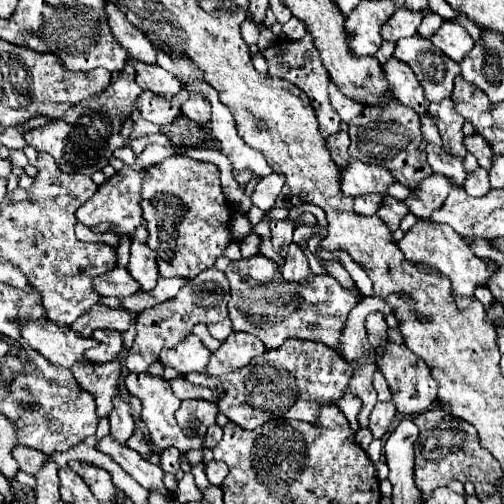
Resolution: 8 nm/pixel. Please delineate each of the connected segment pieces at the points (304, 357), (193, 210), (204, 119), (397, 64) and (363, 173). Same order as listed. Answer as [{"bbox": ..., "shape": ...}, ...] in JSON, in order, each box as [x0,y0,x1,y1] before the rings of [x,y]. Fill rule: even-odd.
[{"bbox":[200,338,354,430],"shape":[[[290,338],[288,342],[284,342],[284,346],[276,350],[268,350],[266,354],[254,358],[248,366],[230,372],[228,378],[204,376],[200,384],[218,392],[226,390],[228,394],[224,396],[220,394],[218,400],[220,412],[228,412],[224,416],[228,416],[228,420],[238,424],[240,428],[252,430],[276,418],[294,418],[310,424],[316,422],[316,410],[322,404],[332,404],[344,396],[352,370],[354,368],[336,350],[320,342]],[[222,398],[224,398],[224,408],[222,408]]]},{"bbox":[140,156,232,279],"shape":[[[170,156],[164,158],[160,164],[146,168],[148,178],[142,182],[140,192],[140,208],[144,226],[148,230],[148,248],[156,252],[158,262],[158,274],[160,276],[180,276],[180,278],[192,279],[198,276],[202,270],[216,264],[216,260],[224,254],[224,248],[232,242],[230,234],[230,206],[220,186],[220,170],[216,164],[192,160],[188,156]]]},{"bbox":[180,94,210,126],"shape":[[[190,94],[190,98],[186,102],[182,102],[180,110],[184,112],[184,116],[188,116],[190,120],[198,122],[200,126],[208,124],[210,118],[210,102],[198,94]]]},{"bbox":[382,58,428,116],"shape":[[[390,58],[386,64],[382,64],[382,68],[384,68],[386,78],[392,86],[394,98],[400,104],[416,110],[422,116],[426,112],[428,100],[424,98],[424,90],[420,86],[420,82],[416,80],[412,68],[408,64],[396,60],[396,58]]]},{"bbox":[340,158,396,198],"shape":[[[356,158],[348,160],[348,166],[340,170],[340,186],[342,192],[348,196],[360,196],[360,194],[380,194],[382,198],[386,196],[388,184],[396,182],[388,170],[382,166],[372,166],[358,162]]]}]

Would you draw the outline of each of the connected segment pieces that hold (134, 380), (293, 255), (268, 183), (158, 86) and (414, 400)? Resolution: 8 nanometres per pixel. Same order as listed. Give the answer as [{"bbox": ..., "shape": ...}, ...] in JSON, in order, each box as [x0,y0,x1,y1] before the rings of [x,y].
[{"bbox":[124,372,204,452],"shape":[[[144,372],[144,374],[128,374],[126,380],[124,380],[124,384],[126,384],[126,390],[142,402],[140,418],[142,418],[142,422],[144,422],[146,428],[148,428],[148,440],[150,440],[158,450],[164,450],[164,448],[174,446],[174,448],[178,448],[180,452],[188,452],[188,450],[192,450],[192,448],[200,448],[200,446],[202,446],[204,436],[188,438],[188,436],[180,430],[180,426],[176,424],[174,412],[178,410],[180,400],[172,394],[172,390],[170,390],[170,386],[168,386],[168,382],[166,382],[164,378],[160,378],[160,376],[150,376],[150,374],[146,374],[146,372]]]},{"bbox":[282,242,310,282],"shape":[[[292,242],[288,246],[288,254],[284,258],[284,266],[282,266],[282,274],[286,280],[296,280],[296,282],[306,282],[310,276],[310,266],[308,266],[308,258],[306,254],[300,250],[300,246],[296,242]]]},{"bbox":[252,174,284,212],"shape":[[[282,174],[264,176],[264,178],[258,182],[258,186],[256,186],[254,194],[252,194],[252,202],[254,202],[260,210],[268,212],[268,210],[274,206],[276,198],[278,198],[278,194],[280,194],[280,190],[282,190],[282,186],[284,186],[284,176],[282,176]]]},{"bbox":[126,58,182,96],"shape":[[[126,58],[134,70],[136,70],[136,84],[142,88],[142,90],[150,90],[154,94],[160,94],[160,96],[174,96],[182,90],[182,84],[166,70],[162,70],[160,66],[156,64],[144,64],[144,62],[136,62],[134,58]]]},{"bbox":[376,342,438,416],"shape":[[[386,342],[380,348],[376,348],[376,364],[388,382],[392,400],[400,414],[404,414],[404,416],[420,414],[420,412],[428,410],[432,406],[432,402],[438,398],[438,384],[432,378],[428,364],[422,358],[418,358],[416,354],[412,354],[412,350],[408,350],[404,344]]]}]

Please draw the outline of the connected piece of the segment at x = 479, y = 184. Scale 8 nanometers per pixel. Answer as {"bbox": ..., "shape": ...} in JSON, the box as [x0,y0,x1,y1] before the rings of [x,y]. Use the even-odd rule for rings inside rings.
{"bbox":[464,174,490,196],"shape":[[[468,174],[468,180],[464,182],[464,188],[468,194],[472,196],[480,196],[480,194],[486,194],[490,190],[490,184],[488,182],[482,182],[484,178],[474,178],[472,174]]]}

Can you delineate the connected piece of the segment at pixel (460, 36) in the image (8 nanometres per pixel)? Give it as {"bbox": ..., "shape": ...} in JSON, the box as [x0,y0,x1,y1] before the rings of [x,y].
{"bbox":[430,22,474,62],"shape":[[[444,22],[432,36],[430,42],[440,48],[448,58],[460,62],[464,54],[474,46],[472,36],[458,22]]]}

